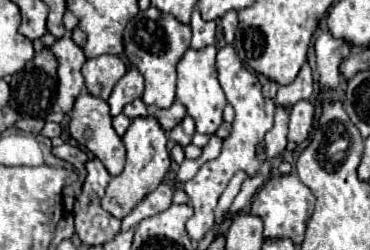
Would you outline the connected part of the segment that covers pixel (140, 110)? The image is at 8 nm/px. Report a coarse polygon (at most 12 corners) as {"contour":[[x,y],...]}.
{"contour":[[135,100],[123,108],[127,118],[147,116],[147,106]]}

